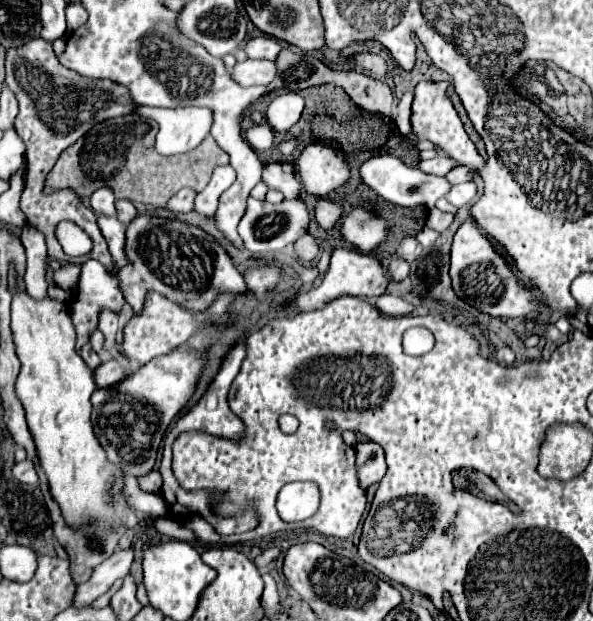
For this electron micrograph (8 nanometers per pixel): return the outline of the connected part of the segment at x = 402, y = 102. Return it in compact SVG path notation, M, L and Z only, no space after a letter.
M407 91L407 93L403 93L403 97L397 103L397 115L395 115L393 121L395 121L401 135L411 135L411 123L409 123L409 119L411 119L411 101L413 101L413 93Z

